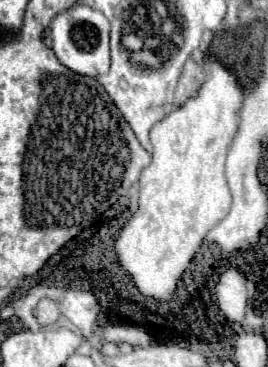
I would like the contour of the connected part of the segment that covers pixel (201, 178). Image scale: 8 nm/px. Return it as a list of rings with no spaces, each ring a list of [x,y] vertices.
[[[208,62],[208,80],[202,84],[198,96],[190,98],[184,106],[176,108],[174,112],[170,112],[164,120],[160,120],[158,124],[154,124],[152,132],[150,132],[150,142],[154,146],[152,150],[152,162],[148,168],[144,168],[144,172],[140,174],[140,202],[138,202],[138,210],[132,214],[132,218],[124,224],[124,228],[120,230],[118,238],[116,238],[116,244],[114,244],[114,250],[116,250],[116,260],[118,264],[122,266],[122,270],[132,278],[134,286],[140,290],[140,294],[148,296],[148,298],[154,298],[158,302],[162,300],[172,300],[174,298],[174,292],[176,292],[176,286],[184,274],[184,270],[190,266],[190,260],[194,258],[194,254],[200,250],[200,244],[206,236],[206,232],[210,228],[214,228],[228,212],[230,212],[230,204],[232,204],[232,198],[230,198],[230,190],[228,190],[228,184],[226,184],[226,176],[224,176],[224,162],[226,162],[226,152],[228,152],[228,146],[230,146],[230,140],[234,138],[236,130],[238,130],[238,124],[240,124],[240,108],[242,108],[242,102],[244,102],[244,90],[240,88],[236,76],[226,70],[220,62]]]

